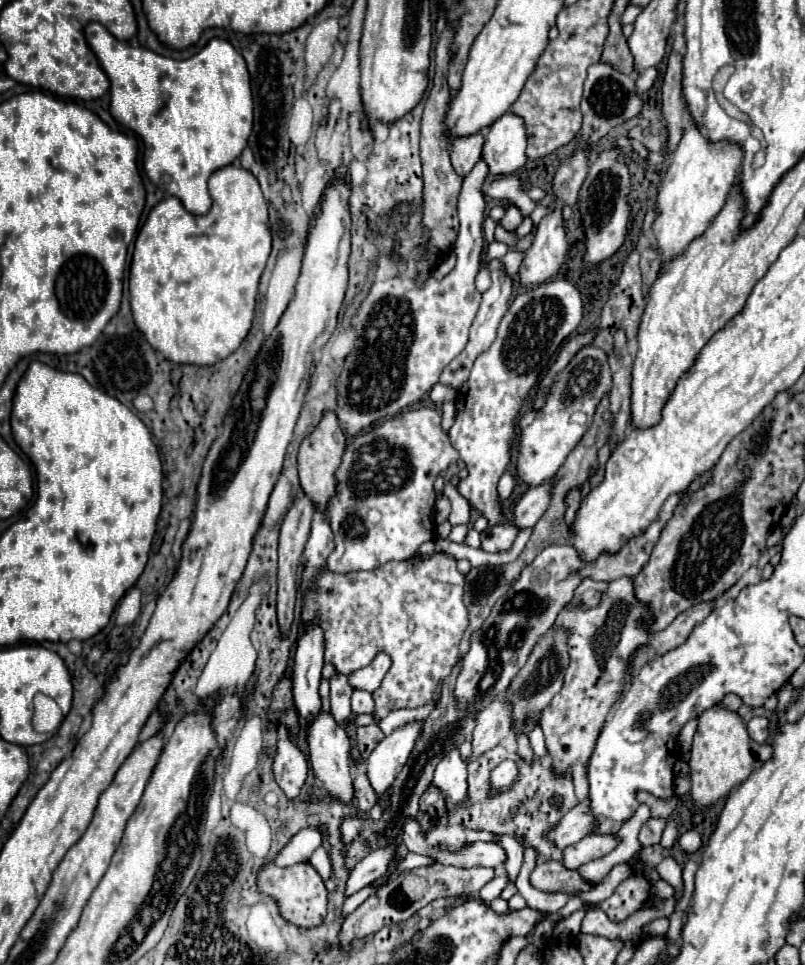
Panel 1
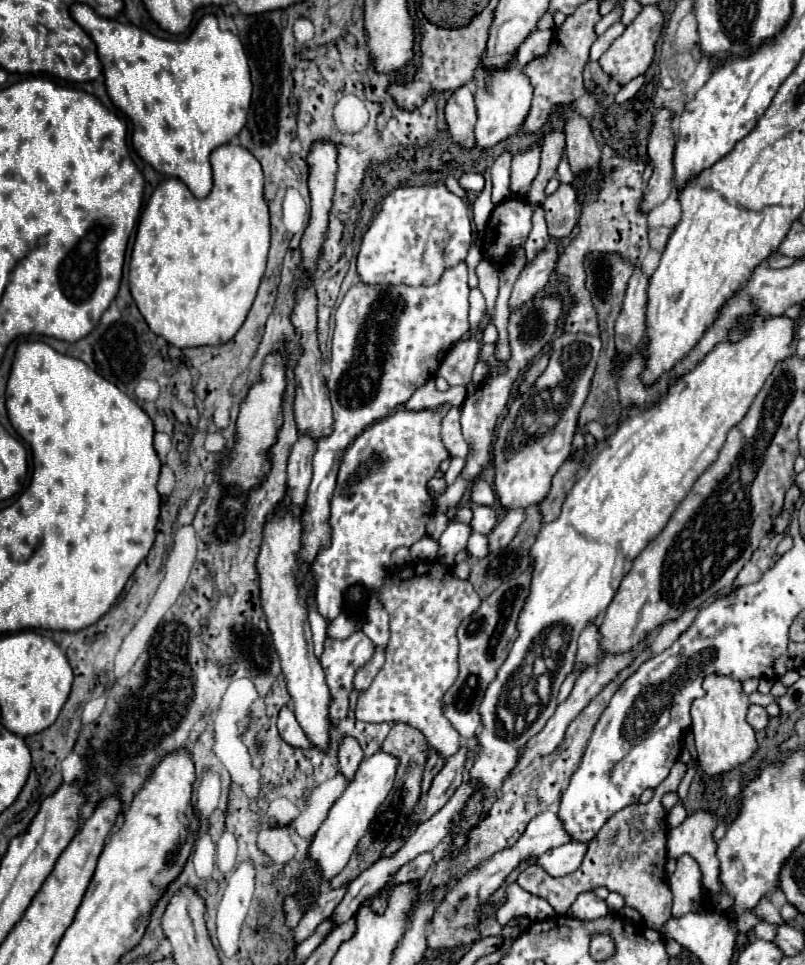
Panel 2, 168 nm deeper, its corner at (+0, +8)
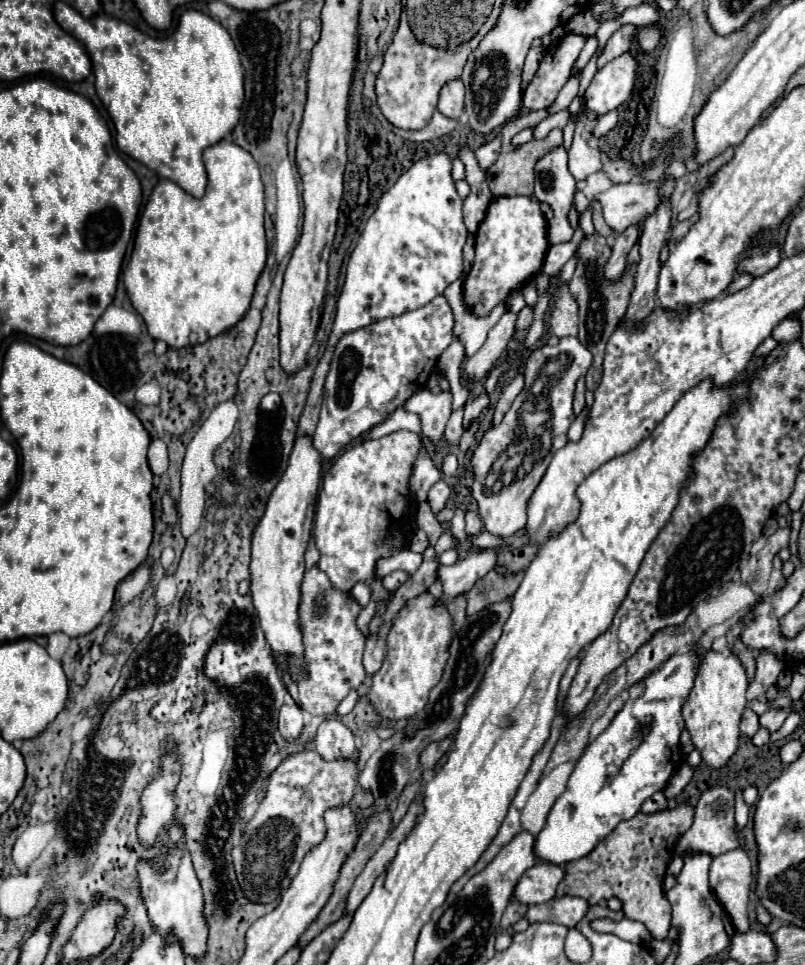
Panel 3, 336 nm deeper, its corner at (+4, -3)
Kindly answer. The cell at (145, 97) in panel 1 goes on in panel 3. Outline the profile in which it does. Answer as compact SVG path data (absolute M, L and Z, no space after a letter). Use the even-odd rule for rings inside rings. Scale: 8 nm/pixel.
M56 1L52 9L60 27L76 37L90 55L96 77L96 93L114 123L118 149L142 161L160 177L178 183L186 193L202 197L208 183L202 151L222 141L236 127L244 101L244 71L228 31L218 21L196 9L184 9L176 31L162 39L154 39L114 17L82 17L76 9L62 1Z

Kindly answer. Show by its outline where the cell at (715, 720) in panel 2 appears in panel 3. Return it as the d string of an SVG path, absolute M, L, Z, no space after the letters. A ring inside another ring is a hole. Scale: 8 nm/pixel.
M712 649L702 653L694 687L682 707L682 717L686 721L686 729L690 731L694 747L702 753L702 759L712 769L720 769L738 749L738 739L740 739L738 723L742 711L748 705L746 689L748 689L748 677L738 655L734 653L724 655Z

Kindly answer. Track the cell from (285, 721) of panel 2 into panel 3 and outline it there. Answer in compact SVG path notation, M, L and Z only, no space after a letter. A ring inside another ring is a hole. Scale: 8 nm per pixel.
M286 703L280 709L278 717L278 731L282 733L284 739L298 739L300 731L304 727L304 711L296 703Z

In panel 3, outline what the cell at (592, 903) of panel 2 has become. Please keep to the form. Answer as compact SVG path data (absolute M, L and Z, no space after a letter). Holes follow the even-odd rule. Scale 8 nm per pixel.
M564 895L564 897L554 897L548 903L528 907L526 919L530 923L548 921L566 927L576 927L576 923L586 915L586 911L588 911L588 903L584 899Z

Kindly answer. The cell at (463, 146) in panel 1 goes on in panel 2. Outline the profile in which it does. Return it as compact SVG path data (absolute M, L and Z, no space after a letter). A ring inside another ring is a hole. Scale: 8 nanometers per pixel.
M470 86L458 88L446 102L446 124L450 138L460 148L474 148L474 126L476 126L476 104Z

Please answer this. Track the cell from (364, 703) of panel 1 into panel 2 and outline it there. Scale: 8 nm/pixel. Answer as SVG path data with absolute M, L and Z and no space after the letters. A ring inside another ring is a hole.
M376 648L372 660L368 660L368 662L356 672L356 676L354 676L354 690L356 690L356 692L366 692L366 690L370 688L376 672L380 670L382 664L384 664L384 652L382 652L380 648Z

